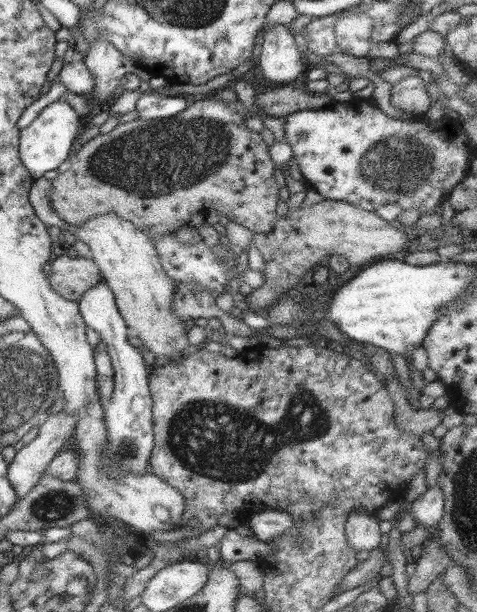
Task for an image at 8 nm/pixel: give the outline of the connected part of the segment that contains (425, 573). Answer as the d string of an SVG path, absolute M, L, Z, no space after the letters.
M437 538L434 539L435 541L430 541L428 548L425 550L422 548L421 556L416 562L416 569L408 578L408 594L424 592L432 580L438 578L451 563Z

